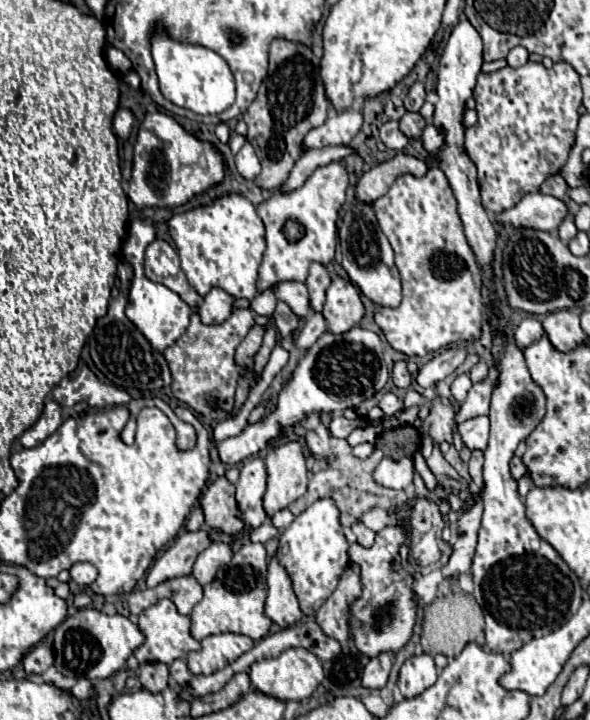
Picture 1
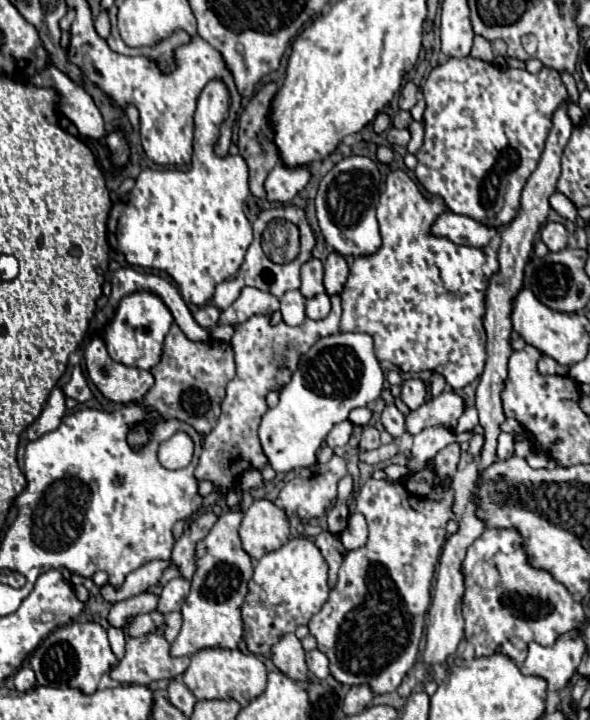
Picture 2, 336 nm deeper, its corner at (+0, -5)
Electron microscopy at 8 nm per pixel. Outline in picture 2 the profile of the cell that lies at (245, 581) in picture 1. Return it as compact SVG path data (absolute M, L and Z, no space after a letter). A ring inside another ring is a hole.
M240 507L228 509L218 517L208 537L198 543L198 571L192 577L192 589L182 607L182 629L172 643L170 655L184 657L204 647L236 649L242 641L244 623L240 609L248 595L248 581L254 573L252 557L242 549L238 535L242 517L244 513Z

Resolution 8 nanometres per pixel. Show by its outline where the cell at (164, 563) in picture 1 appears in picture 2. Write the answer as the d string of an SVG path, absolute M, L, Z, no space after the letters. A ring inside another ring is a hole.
M144 591L140 595L134 595L130 599L114 603L112 609L110 609L108 621L114 627L126 627L136 615L146 613L146 611L154 611L156 607L158 607L158 595Z

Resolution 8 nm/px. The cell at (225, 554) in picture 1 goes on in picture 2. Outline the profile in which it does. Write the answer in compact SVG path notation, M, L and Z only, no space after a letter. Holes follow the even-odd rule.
M176 577L166 583L164 591L160 593L160 603L158 611L168 613L168 611L180 611L182 603L186 601L186 595L190 593L190 581L184 577Z

